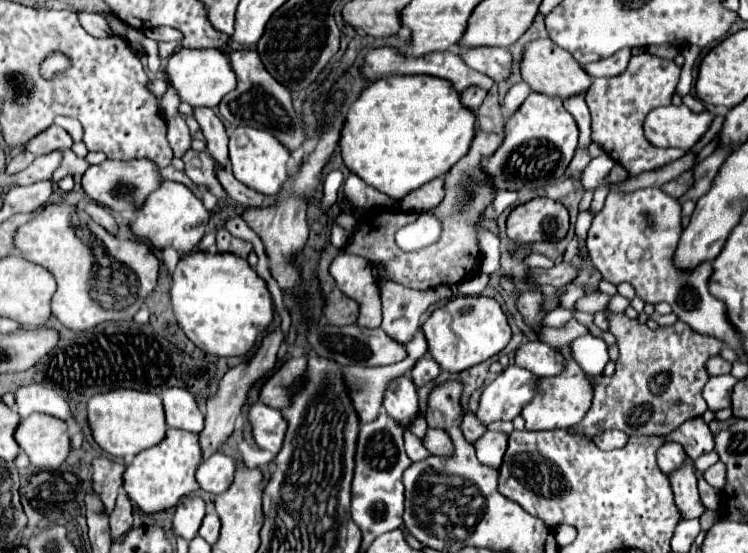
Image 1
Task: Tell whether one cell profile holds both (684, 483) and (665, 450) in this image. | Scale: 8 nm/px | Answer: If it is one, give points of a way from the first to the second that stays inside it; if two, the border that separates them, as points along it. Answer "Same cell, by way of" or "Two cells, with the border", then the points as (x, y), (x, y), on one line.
Two cells, with the border (669, 476), (673, 472), (679, 471), (684, 466), (685, 460), (688, 458)

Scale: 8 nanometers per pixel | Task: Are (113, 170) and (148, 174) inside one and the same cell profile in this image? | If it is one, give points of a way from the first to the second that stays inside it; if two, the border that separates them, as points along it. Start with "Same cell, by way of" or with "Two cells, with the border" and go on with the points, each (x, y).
Same cell, by way of (133, 181)

